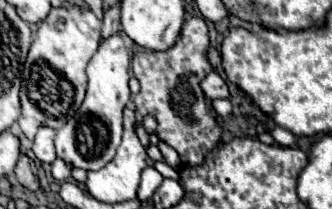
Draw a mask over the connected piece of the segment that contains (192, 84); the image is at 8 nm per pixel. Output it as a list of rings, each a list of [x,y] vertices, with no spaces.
[[[190,18],[186,20],[174,48],[166,52],[140,50],[132,58],[132,72],[140,82],[140,92],[134,96],[136,112],[142,112],[142,116],[156,116],[156,136],[172,146],[186,166],[204,164],[206,154],[224,134],[222,126],[218,124],[218,114],[212,108],[212,100],[208,100],[200,88],[200,80],[204,80],[204,76],[214,70],[208,62],[208,48],[210,38],[204,18]]]

